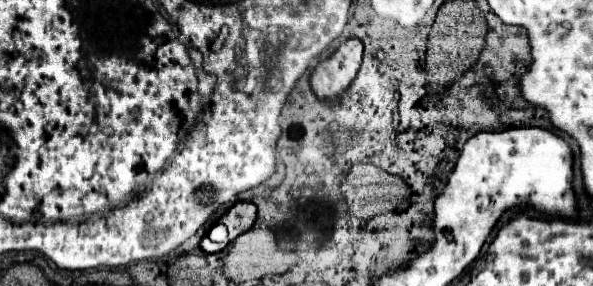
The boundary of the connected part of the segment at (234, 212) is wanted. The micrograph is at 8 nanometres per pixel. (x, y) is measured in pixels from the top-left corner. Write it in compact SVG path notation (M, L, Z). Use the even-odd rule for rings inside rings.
M240 201L220 221L228 227L228 233L230 233L228 243L232 243L240 233L248 231L254 225L254 221L256 221L256 205Z

